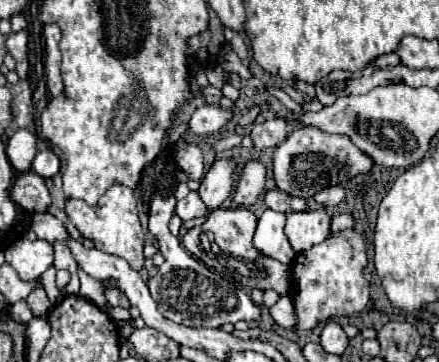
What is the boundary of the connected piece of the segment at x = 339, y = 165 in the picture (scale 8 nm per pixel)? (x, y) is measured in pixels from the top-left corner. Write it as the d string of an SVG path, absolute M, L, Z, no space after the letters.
M302 127L292 131L286 141L276 145L274 149L276 187L302 199L314 197L322 187L328 185L344 185L346 181L362 179L366 173L370 173L372 165L372 159L368 155L362 155L362 151L358 151L358 147L354 147L348 137L330 135L316 127Z

